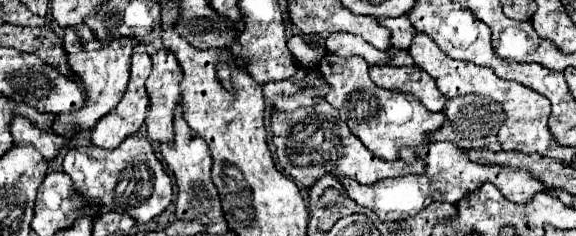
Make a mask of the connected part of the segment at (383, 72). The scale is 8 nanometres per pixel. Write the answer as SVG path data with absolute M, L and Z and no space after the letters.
M372 65L370 77L376 85L414 95L430 111L442 111L446 105L446 97L436 89L436 83L432 81L432 77L428 77L428 73L424 73L416 65L410 65L410 67Z

